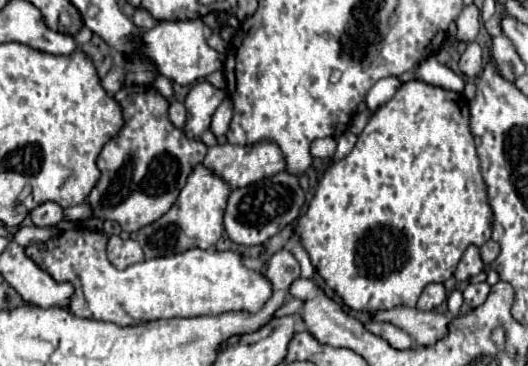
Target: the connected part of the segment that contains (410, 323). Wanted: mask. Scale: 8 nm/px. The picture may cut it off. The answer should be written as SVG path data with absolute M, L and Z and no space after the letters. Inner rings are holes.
M394 307L390 311L378 311L374 319L388 321L404 329L420 347L430 347L432 343L436 343L436 339L444 339L452 323L452 317L448 315L410 307Z

